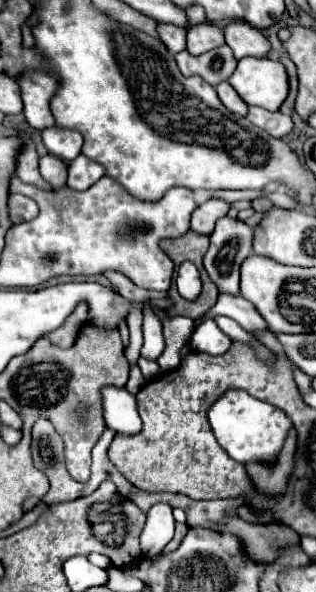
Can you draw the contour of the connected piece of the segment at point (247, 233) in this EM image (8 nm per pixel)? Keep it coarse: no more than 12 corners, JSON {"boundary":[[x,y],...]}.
{"boundary":[[217,221],[205,269],[219,293],[239,295],[253,227]]}

